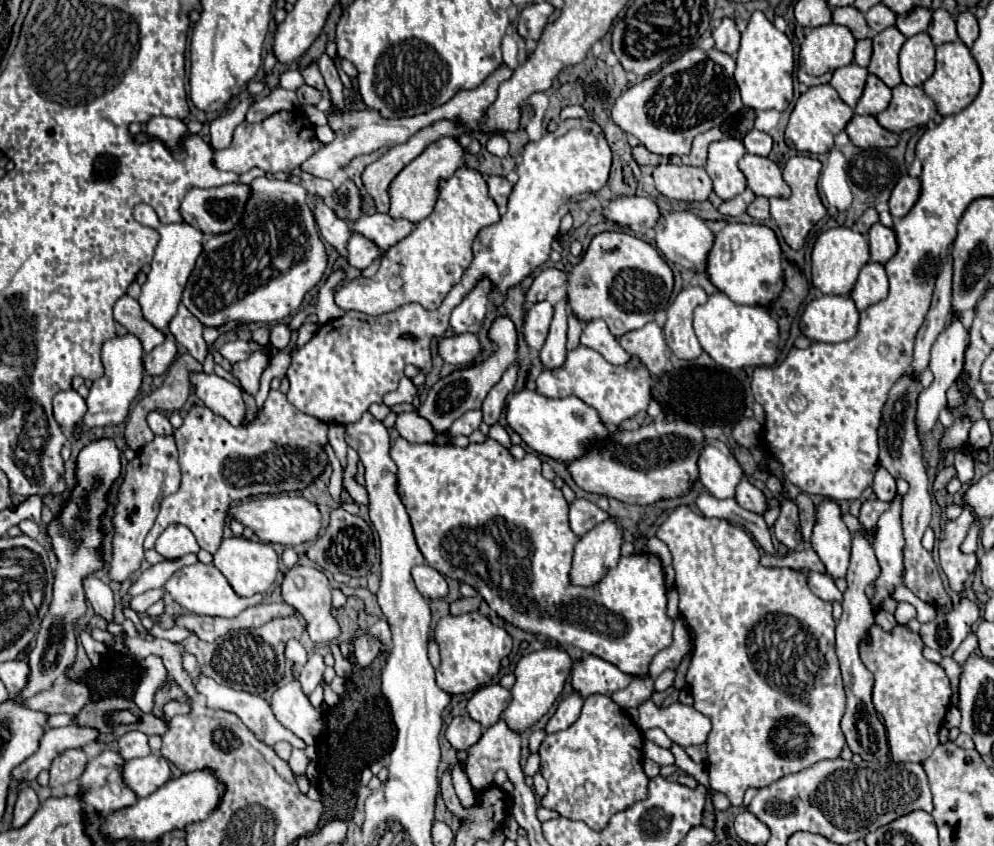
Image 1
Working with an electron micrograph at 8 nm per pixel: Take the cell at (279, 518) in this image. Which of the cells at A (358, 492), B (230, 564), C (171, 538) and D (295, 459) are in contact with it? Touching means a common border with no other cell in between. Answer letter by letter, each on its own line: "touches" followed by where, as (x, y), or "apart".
A: apart
B: touches (264, 541)
C: apart
D: touches (230, 505)

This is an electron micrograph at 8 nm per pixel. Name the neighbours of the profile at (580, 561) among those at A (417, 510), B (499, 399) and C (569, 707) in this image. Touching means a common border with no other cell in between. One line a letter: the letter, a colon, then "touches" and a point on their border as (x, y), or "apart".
A: touches (586, 586)
B: apart
C: apart

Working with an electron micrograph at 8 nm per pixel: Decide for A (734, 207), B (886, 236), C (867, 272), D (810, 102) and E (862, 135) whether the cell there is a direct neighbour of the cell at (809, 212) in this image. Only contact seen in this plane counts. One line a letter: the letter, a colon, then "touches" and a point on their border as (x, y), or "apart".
A: apart
B: apart
C: apart
D: touches (807, 154)
E: apart

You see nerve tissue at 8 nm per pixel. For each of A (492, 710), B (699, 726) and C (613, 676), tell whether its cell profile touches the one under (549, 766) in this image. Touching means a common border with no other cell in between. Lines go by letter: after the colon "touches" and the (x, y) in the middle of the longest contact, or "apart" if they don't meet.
A: apart
B: touches (638, 727)
C: touches (598, 693)

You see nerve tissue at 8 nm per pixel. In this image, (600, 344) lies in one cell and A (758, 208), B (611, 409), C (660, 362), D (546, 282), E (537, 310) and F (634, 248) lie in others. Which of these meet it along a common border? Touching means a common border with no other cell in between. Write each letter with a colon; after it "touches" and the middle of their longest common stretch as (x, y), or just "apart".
A: apart
B: touches (604, 357)
C: touches (623, 348)
D: apart
E: apart
F: touches (605, 323)

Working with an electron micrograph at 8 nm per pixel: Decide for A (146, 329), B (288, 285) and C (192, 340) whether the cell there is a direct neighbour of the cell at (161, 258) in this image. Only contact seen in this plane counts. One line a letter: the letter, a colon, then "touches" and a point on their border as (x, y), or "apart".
A: touches (147, 319)
B: touches (192, 269)
C: touches (173, 317)

